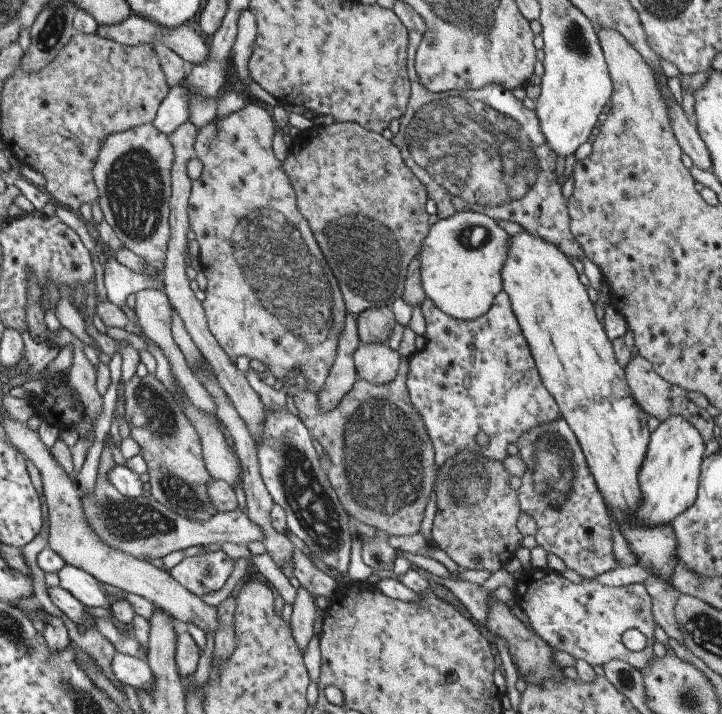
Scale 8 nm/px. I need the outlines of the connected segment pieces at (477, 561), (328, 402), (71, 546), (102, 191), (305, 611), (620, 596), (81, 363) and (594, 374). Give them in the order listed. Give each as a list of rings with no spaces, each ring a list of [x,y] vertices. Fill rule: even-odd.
[[[473,448],[458,452],[454,458],[448,458],[444,466],[438,467],[434,482],[438,510],[433,520],[432,538],[438,548],[442,548],[458,564],[460,570],[488,570],[493,574],[503,568],[521,547],[524,536],[517,527],[520,504],[518,492],[508,484],[510,476],[501,461],[488,460],[482,454],[476,454]]]
[[[346,314],[346,324],[338,339],[334,364],[326,378],[326,384],[317,392],[318,410],[332,412],[340,406],[342,400],[358,379],[353,361],[354,352],[358,350],[361,340],[357,330],[356,316]]]
[[[6,416],[2,420],[2,426],[6,431],[10,444],[34,466],[38,468],[43,486],[43,494],[48,504],[50,519],[49,547],[64,560],[68,565],[85,570],[102,584],[119,588],[120,590],[132,593],[156,604],[168,612],[173,618],[194,624],[206,634],[214,634],[218,628],[218,608],[206,604],[202,598],[186,590],[182,584],[178,584],[169,571],[155,567],[149,562],[138,560],[122,550],[110,548],[106,542],[100,540],[100,536],[92,530],[88,524],[88,518],[84,514],[81,495],[79,494],[76,481],[69,474],[62,470],[62,466],[54,460],[50,449],[46,448],[40,439],[38,431],[32,430],[26,423],[13,420]]]
[[[148,123],[106,136],[92,168],[104,220],[120,242],[146,262],[142,275],[160,281],[163,281],[170,242],[169,200],[173,162],[174,149],[168,135],[160,132],[153,123]]]
[[[299,587],[291,616],[292,634],[300,652],[302,652],[302,656],[304,656],[304,650],[314,636],[317,605],[314,603],[312,596],[313,594],[310,594],[306,588]]]
[[[530,569],[525,573],[516,575],[514,587],[516,603],[527,614],[529,624],[536,630],[536,634],[548,642],[554,651],[567,652],[575,660],[584,660],[590,666],[604,666],[611,660],[621,660],[631,664],[634,668],[644,670],[648,662],[654,657],[654,652],[630,652],[622,642],[622,634],[628,628],[640,630],[648,639],[648,648],[652,649],[656,642],[656,620],[652,612],[652,598],[642,583],[632,583],[620,587],[602,585],[598,581],[571,582],[561,573],[546,569]]]
[[[46,326],[46,332],[48,332],[49,341],[55,342],[58,347],[61,347],[61,342],[70,342],[73,345],[73,363],[68,371],[68,382],[78,393],[85,414],[95,426],[103,410],[103,401],[96,389],[96,368],[83,351],[84,342],[65,327],[60,332],[52,332]]]
[[[525,231],[510,235],[508,256],[504,260],[500,276],[502,276],[503,290],[510,298],[514,316],[532,351],[542,384],[554,397],[561,416],[576,435],[606,508],[612,510],[620,526],[620,532],[624,534],[630,550],[638,558],[636,564],[649,569],[656,578],[662,578],[666,584],[674,588],[670,582],[670,576],[679,559],[676,552],[678,542],[672,530],[672,522],[664,526],[654,526],[654,528],[638,528],[638,526],[632,526],[628,520],[630,512],[634,514],[634,510],[642,504],[642,492],[640,492],[642,488],[638,484],[638,472],[644,464],[648,442],[650,442],[649,415],[634,400],[625,369],[616,360],[613,342],[610,341],[604,326],[599,322],[594,311],[595,306],[588,297],[587,287],[578,279],[579,274],[576,270],[576,265],[554,244]]]

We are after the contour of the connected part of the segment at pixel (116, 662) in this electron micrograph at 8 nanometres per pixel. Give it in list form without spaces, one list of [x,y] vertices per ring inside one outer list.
[[[116,653],[112,659],[112,672],[124,686],[132,686],[138,690],[152,690],[154,674],[149,664],[140,658]]]

